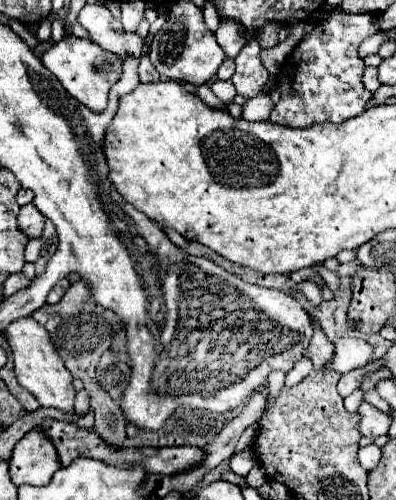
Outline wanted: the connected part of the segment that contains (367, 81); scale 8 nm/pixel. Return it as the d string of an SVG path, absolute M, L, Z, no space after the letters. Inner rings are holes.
M366 67L364 69L364 75L362 75L362 85L366 91L374 93L378 87L380 87L380 81L376 77L376 67Z

